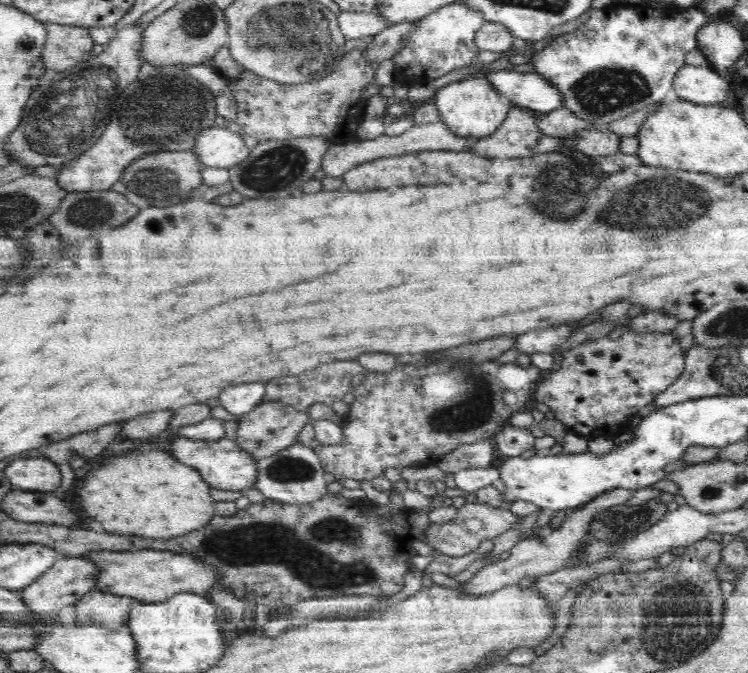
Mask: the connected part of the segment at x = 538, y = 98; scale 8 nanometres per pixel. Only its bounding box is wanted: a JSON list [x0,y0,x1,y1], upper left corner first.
[486,69,564,116]

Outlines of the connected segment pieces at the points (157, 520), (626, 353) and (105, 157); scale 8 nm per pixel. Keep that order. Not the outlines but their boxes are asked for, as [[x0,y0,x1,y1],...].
[[80,450,216,540],[534,323,686,441],[55,73,217,193]]

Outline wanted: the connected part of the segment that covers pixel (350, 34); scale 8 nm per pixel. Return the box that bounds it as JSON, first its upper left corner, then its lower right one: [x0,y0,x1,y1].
[337,11,390,40]

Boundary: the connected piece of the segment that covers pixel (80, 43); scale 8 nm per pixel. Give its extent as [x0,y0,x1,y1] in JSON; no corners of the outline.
[42,22,95,72]

